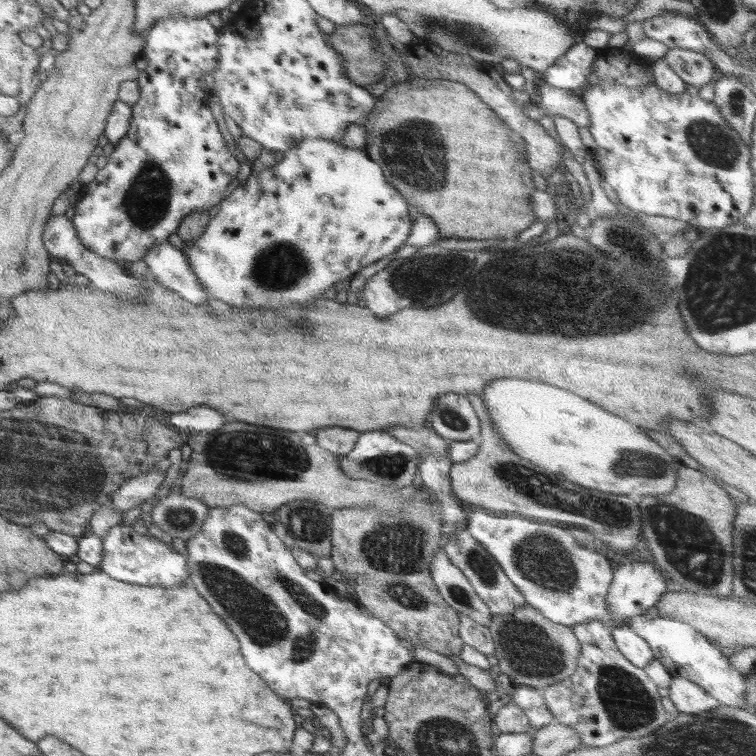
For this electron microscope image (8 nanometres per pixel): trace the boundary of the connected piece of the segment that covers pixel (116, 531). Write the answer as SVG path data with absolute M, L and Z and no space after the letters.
M123 524L113 526L107 531L103 539L104 552L102 552L102 562L98 568L110 577L140 586L174 586L192 585L188 580L188 565L186 559L176 552L173 546L164 544L162 540L149 536L148 534L138 534L132 525Z

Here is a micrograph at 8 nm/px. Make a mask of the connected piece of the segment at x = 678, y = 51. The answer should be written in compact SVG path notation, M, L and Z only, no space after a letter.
M682 48L669 49L663 60L686 84L699 89L713 79L716 80L719 74L709 56L702 52Z

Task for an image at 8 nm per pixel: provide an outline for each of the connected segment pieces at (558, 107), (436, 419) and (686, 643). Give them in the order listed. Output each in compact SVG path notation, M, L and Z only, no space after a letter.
M545 83L538 87L540 95L540 103L531 103L524 108L524 113L536 121L544 115L562 116L569 118L580 128L590 126L590 113L586 109L583 97L577 93L571 98L570 93L566 89L556 89Z
M444 394L438 398L432 413L430 426L444 440L468 441L481 432L481 425L472 404L460 394Z
M643 615L634 616L626 622L626 625L648 642L653 657L665 666L666 671L673 678L681 677L701 686L710 696L714 696L720 705L747 709L748 683L745 676L733 668L729 658L726 658L707 636L692 628L688 623L672 617L649 619Z

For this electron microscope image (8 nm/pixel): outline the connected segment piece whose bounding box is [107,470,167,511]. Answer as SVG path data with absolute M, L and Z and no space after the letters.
M154 470L144 476L129 479L108 499L107 505L120 511L128 511L133 506L141 506L148 498L153 498L160 485L166 480L167 472Z

